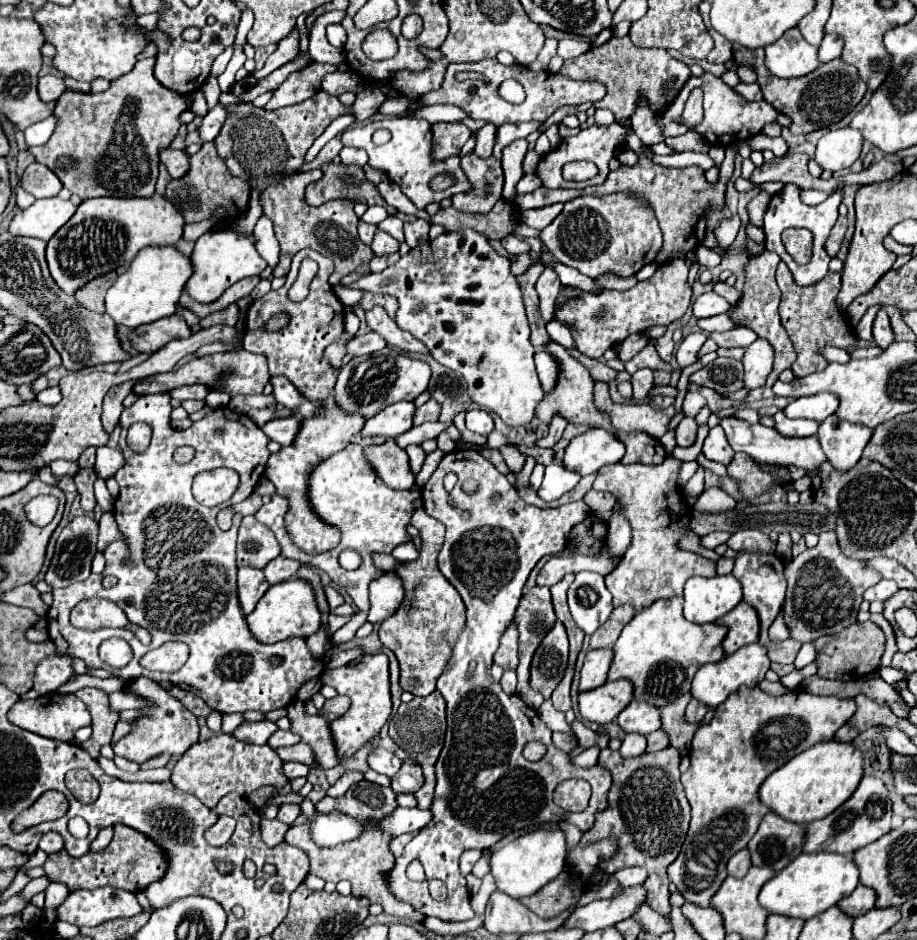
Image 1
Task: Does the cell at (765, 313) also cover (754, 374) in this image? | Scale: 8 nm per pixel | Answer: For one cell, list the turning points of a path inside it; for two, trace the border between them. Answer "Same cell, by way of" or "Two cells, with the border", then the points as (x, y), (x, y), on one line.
Two cells, with the border (758, 337), (768, 340), (771, 343), (771, 346), (773, 346), (774, 348), (774, 364), (772, 367), (772, 372), (768, 375), (766, 385)

